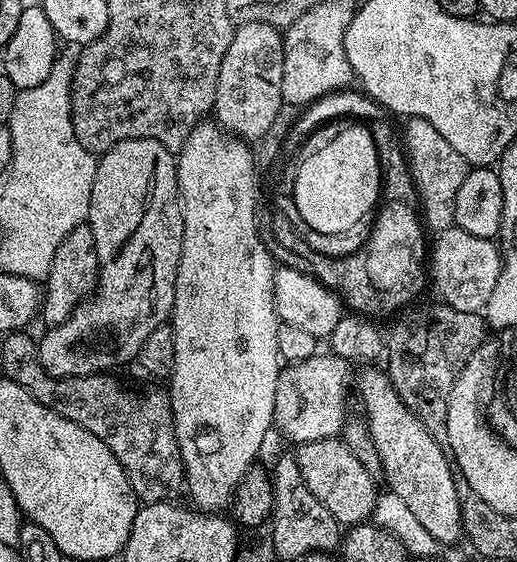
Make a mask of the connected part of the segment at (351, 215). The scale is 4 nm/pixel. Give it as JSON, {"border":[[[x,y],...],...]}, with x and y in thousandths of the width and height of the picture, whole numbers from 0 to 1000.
{"border":[[[700,219],[671,222],[677,224],[634,246],[609,272],[594,270],[571,311],[571,365],[586,393],[615,400],[627,416],[644,407],[669,407],[677,393],[694,395],[704,383],[720,379],[735,358],[739,306],[714,228]]]}

